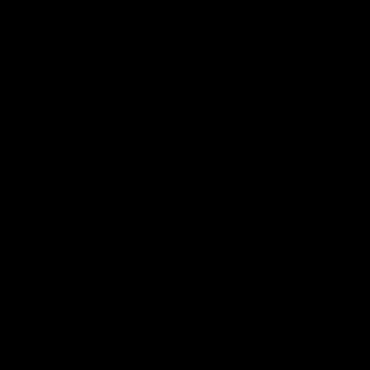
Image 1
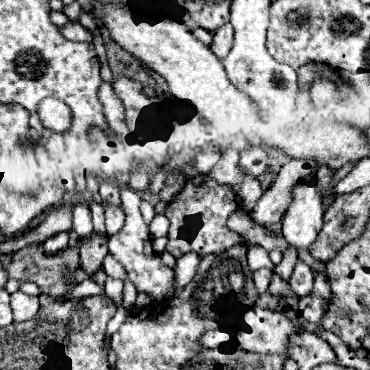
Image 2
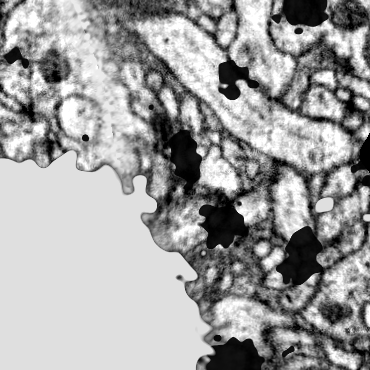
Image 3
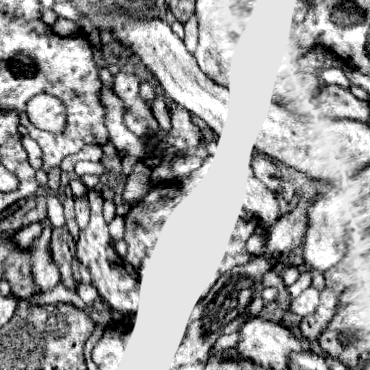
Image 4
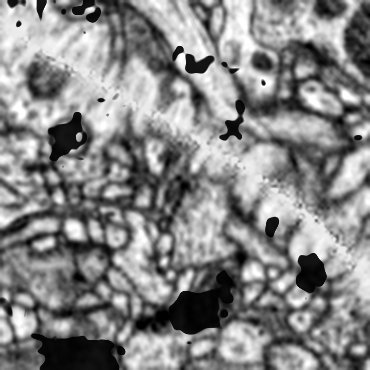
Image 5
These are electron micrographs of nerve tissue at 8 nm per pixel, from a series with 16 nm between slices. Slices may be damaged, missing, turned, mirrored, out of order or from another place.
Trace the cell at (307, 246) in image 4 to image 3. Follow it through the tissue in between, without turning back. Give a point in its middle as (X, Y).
(295, 224)

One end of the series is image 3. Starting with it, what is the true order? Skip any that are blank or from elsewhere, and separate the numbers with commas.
3, 4, 2, 5

